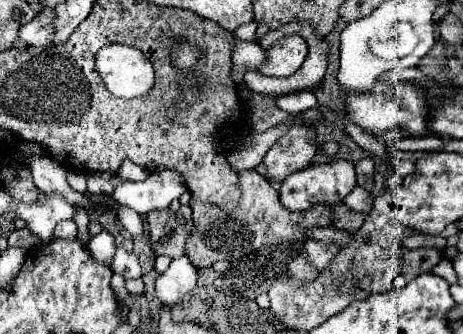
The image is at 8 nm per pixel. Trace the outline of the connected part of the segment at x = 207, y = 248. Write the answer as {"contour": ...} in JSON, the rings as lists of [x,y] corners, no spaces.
{"contour":[[[242,171],[240,173],[240,205],[232,211],[198,201],[192,197],[192,217],[194,217],[194,233],[186,241],[186,255],[190,257],[192,265],[196,269],[212,267],[216,261],[228,259],[236,261],[244,255],[250,255],[268,243],[282,243],[282,241],[302,241],[306,239],[308,227],[328,227],[330,225],[330,207],[318,205],[310,209],[308,213],[292,213],[286,207],[280,205],[276,189],[270,187],[270,183],[258,175],[256,171]]]}

